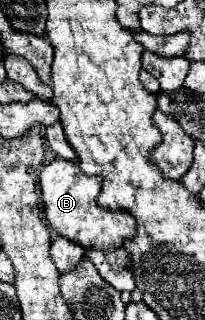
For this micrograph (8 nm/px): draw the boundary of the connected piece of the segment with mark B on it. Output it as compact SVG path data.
M61 157L53 159L41 169L39 185L45 201L45 217L49 225L69 241L75 241L83 249L103 249L111 251L123 245L125 239L131 239L137 233L135 219L123 211L109 211L95 203L95 197L101 189L101 179L85 175L77 163L65 161Z

